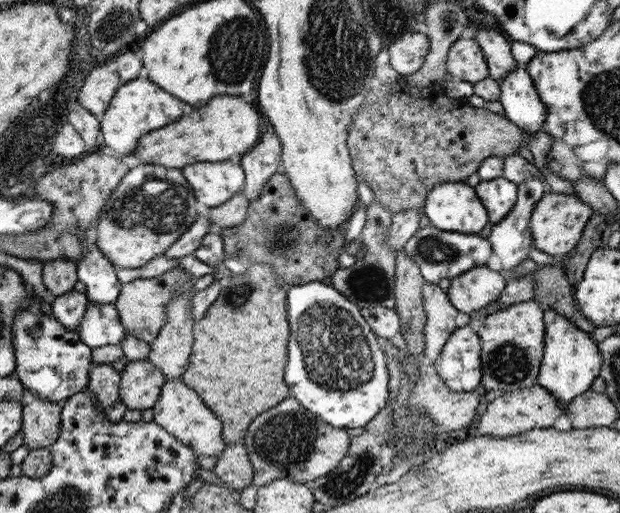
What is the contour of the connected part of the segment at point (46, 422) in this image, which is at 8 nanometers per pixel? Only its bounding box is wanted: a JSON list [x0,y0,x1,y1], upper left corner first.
[22,399,62,450]

